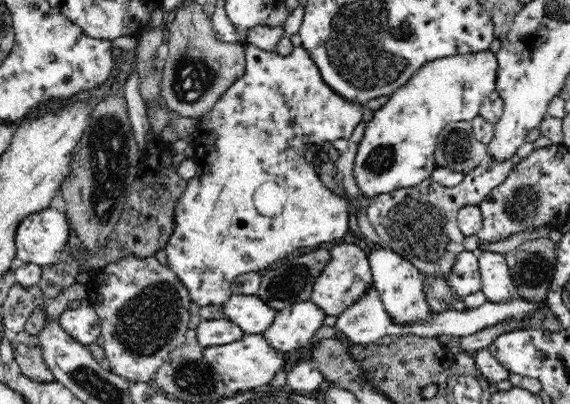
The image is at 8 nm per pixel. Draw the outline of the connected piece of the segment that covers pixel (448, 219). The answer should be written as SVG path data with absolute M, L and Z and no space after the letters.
M525 142L506 160L497 160L488 153L455 187L443 187L429 177L415 187L399 188L373 197L372 204L383 203L381 213L366 213L381 239L379 247L395 251L423 275L449 276L459 253L465 250L464 235L458 226L458 211L464 205L479 205L494 187L503 183L514 165L534 149L532 143Z

